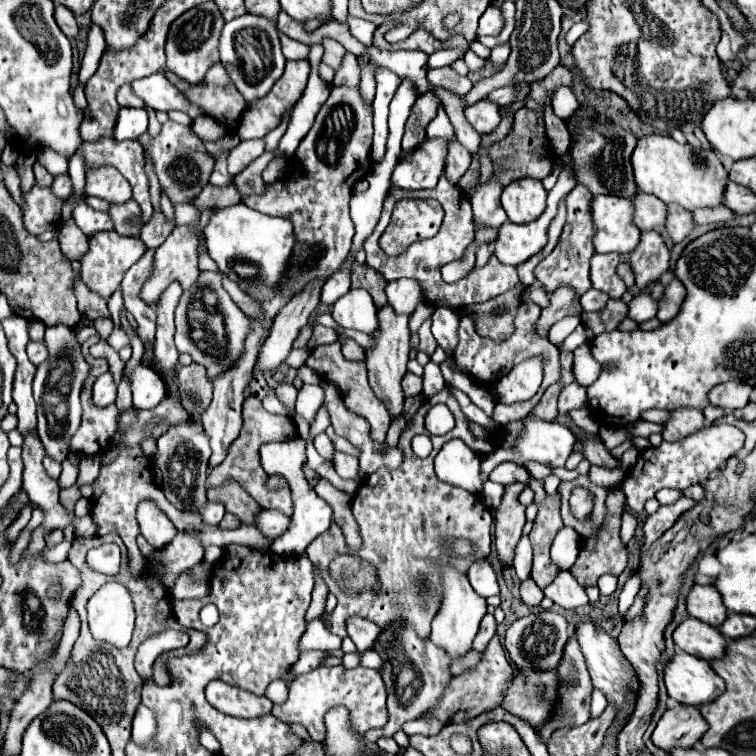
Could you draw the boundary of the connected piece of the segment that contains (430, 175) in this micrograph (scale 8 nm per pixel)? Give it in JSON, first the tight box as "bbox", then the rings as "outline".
{"bbox":[392,138,448,190],"outline":[[[426,138],[408,158],[398,162],[392,174],[392,184],[406,190],[434,188],[440,174],[444,172],[446,154],[448,140]]]}

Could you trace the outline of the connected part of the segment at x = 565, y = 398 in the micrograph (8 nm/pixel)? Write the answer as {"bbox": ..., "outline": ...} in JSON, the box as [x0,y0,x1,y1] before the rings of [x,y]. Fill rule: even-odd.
{"bbox":[558,382,588,416],"outline":[[[576,382],[568,384],[562,388],[560,396],[558,396],[558,412],[564,416],[574,408],[586,408],[588,404],[586,398],[586,388],[580,388]]]}

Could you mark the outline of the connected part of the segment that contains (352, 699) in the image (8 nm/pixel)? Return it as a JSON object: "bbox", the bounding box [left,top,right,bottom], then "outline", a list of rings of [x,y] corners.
{"bbox":[272,666,388,742],"outline":[[[344,666],[316,668],[308,674],[302,674],[300,678],[296,678],[292,682],[288,700],[280,706],[274,706],[272,714],[286,724],[304,726],[314,742],[324,742],[326,740],[324,716],[334,706],[348,708],[350,722],[354,724],[352,728],[358,734],[364,734],[366,730],[372,730],[372,728],[382,728],[388,720],[388,712],[386,712],[386,686],[382,682],[380,672],[362,668],[362,666],[354,668],[354,670],[348,670]]]}

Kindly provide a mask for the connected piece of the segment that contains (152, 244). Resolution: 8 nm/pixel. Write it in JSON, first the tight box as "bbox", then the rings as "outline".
{"bbox":[140,210,174,248],"outline":[[[154,210],[152,218],[142,226],[140,238],[148,248],[158,248],[158,244],[162,244],[162,240],[166,240],[166,236],[172,232],[174,228],[174,220],[168,220],[162,210]]]}

